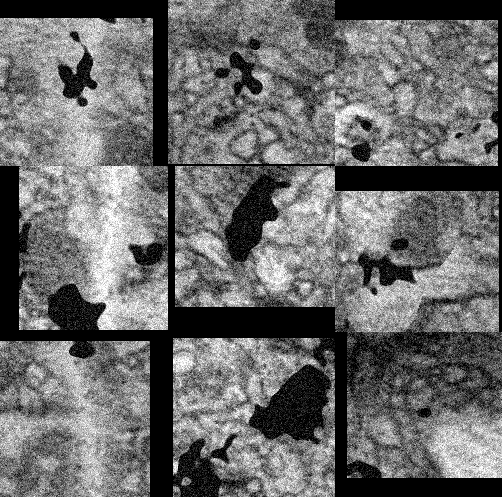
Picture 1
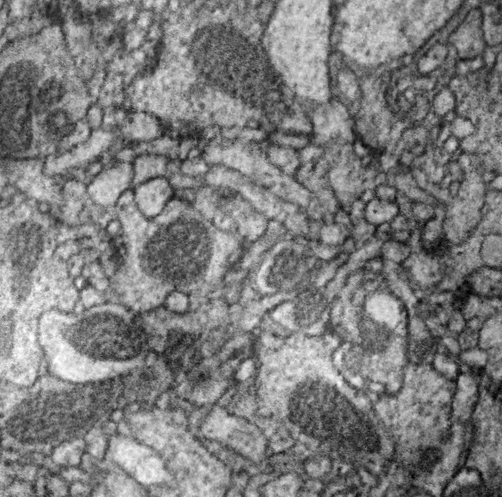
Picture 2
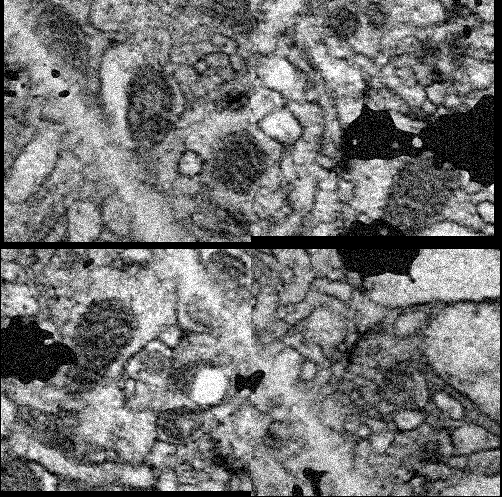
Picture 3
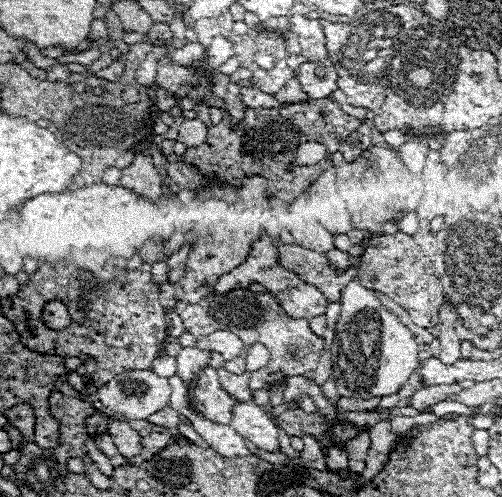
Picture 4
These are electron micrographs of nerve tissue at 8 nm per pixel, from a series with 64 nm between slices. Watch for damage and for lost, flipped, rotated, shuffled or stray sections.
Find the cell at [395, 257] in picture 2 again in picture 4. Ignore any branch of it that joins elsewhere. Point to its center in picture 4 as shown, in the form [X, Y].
[253, 98]

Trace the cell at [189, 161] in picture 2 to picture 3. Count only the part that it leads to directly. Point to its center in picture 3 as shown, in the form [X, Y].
[303, 178]

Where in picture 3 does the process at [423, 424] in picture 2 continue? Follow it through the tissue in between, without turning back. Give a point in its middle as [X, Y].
[56, 429]

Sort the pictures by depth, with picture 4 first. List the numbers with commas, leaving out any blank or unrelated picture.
4, 1, 3, 2

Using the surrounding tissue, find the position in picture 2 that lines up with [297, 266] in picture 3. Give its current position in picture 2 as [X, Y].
[282, 197]

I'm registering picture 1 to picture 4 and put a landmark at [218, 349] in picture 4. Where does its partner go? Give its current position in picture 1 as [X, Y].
[285, 152]

